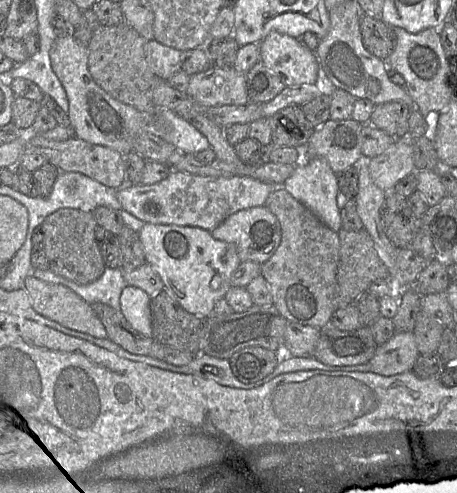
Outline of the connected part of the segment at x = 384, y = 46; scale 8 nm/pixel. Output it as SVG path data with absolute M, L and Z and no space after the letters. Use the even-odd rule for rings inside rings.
M361 13L360 31L365 48L374 56L386 60L396 46L396 35L380 17Z

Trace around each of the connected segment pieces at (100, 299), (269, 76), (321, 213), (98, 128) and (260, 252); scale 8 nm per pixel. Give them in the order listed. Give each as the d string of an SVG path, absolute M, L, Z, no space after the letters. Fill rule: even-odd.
M106 268L99 279L87 285L78 285L50 270L33 269L31 274L41 281L69 288L89 305L103 303L116 311L121 310L120 295L127 283L124 280L122 270L119 268Z
M260 61L246 73L249 102L262 104L271 101L286 87L279 77L271 73Z
M304 156L282 187L327 227L336 232L342 229L336 198L337 174L325 159Z
M59 34L51 47L50 61L68 98L68 115L74 129L74 137L109 147L122 154L133 152L134 137L148 127L148 116L116 100L94 81L88 69L87 46L71 34Z
M265 205L240 210L210 231L213 238L236 246L241 262L266 262L277 250L281 241L281 228L276 216Z

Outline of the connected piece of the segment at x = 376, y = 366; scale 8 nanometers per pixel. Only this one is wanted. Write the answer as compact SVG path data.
M413 331L396 332L387 342L378 345L374 356L365 364L370 365L370 371L384 376L392 376L411 370L420 353Z

